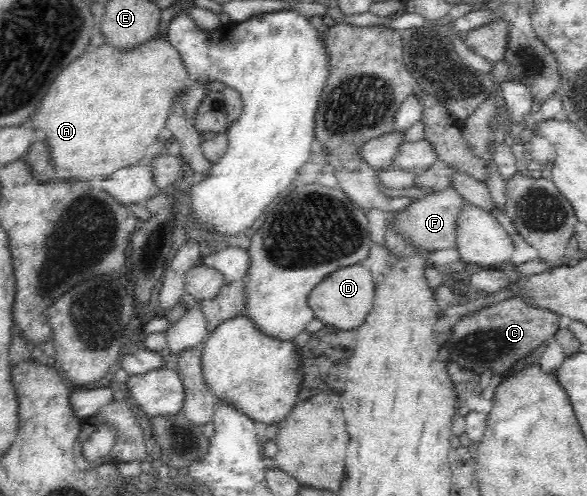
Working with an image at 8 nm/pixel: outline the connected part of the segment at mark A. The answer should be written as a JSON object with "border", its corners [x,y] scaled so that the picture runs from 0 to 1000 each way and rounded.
{"border":[[[269,71],[264,79],[233,97],[223,97],[223,101],[199,101],[184,89],[175,89],[157,103],[152,101],[135,111],[128,121],[121,123],[118,133],[101,145],[90,169],[80,179],[78,192],[70,200],[72,208],[53,228],[43,252],[60,262],[60,270],[70,274],[70,280],[78,282],[80,296],[83,296],[85,327],[101,343],[114,343],[118,361],[145,369],[155,367],[158,359],[172,359],[175,363],[182,351],[189,351],[204,339],[230,333],[244,323],[250,296],[281,268],[281,244],[298,192],[320,171],[319,147],[305,107],[284,85],[283,71]]]}

